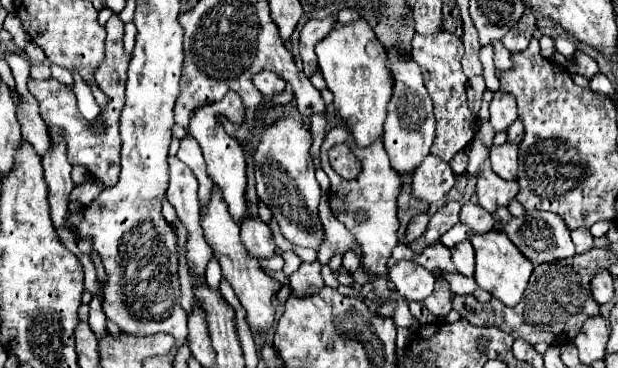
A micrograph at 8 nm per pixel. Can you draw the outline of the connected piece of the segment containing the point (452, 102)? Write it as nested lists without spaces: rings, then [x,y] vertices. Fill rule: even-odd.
[[[439,33],[439,35],[415,35],[413,37],[413,61],[423,71],[423,81],[429,91],[429,97],[435,105],[437,117],[437,135],[431,153],[441,157],[443,161],[451,161],[455,153],[463,151],[475,137],[477,131],[477,117],[471,113],[467,105],[467,77],[461,71],[461,57],[463,45],[461,39],[453,33]]]

